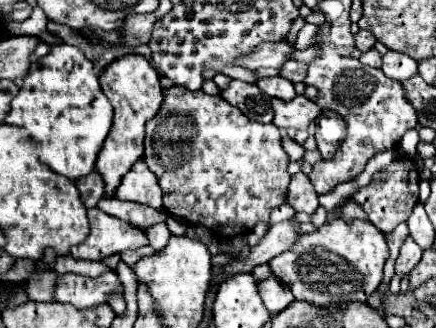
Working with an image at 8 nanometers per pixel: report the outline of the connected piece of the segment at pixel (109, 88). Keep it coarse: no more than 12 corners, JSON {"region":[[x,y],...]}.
{"region":[[140,54],[114,60],[100,86],[114,124],[96,170],[112,196],[142,158],[144,124],[162,104]]}

